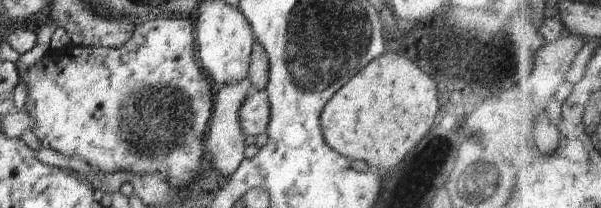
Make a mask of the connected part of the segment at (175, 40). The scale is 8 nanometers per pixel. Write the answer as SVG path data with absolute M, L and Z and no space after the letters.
M152 18L135 23L132 38L128 40L127 44L118 49L74 46L68 43L63 49L54 49L45 53L24 76L28 98L26 98L26 104L22 109L28 112L28 116L34 120L32 132L40 141L43 149L56 150L62 156L76 156L80 160L86 160L92 168L108 172L108 175L120 171L134 172L134 174L158 172L160 176L168 178L170 184L174 184L176 187L185 189L189 186L193 180L196 180L204 172L204 139L212 117L215 95L211 81L196 62L194 30L194 23L190 19Z

